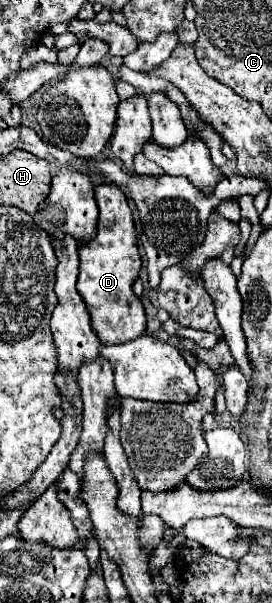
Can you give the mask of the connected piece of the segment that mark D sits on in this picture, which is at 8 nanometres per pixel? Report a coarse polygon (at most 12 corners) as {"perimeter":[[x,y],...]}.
{"perimeter":[[118,185],[94,189],[78,291],[104,345],[140,337],[136,229]]}

